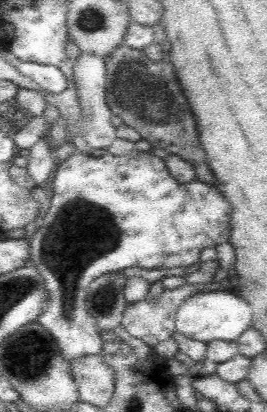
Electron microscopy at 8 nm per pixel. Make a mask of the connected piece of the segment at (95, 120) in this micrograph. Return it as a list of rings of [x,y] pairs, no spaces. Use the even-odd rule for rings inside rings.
[[[81,53],[73,63],[73,79],[77,90],[81,117],[75,125],[75,134],[86,141],[88,148],[107,149],[116,138],[116,127],[110,121],[111,108],[106,100],[107,72],[102,56]]]

